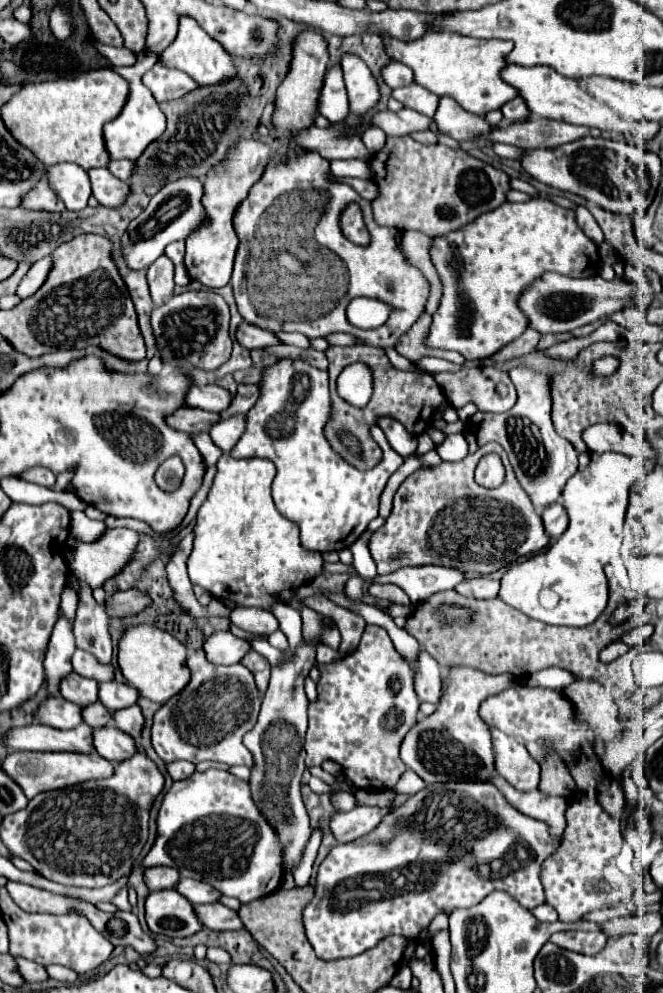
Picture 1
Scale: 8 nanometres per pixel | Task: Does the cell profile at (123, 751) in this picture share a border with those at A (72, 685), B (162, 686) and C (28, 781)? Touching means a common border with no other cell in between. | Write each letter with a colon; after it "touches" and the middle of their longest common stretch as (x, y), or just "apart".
A: apart
B: apart
C: touches (104, 758)

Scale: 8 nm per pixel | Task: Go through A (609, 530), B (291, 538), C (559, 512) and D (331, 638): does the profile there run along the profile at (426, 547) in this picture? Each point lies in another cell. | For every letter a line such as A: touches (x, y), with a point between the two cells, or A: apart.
A: touches (530, 556)
B: apart
C: touches (545, 527)
D: apart

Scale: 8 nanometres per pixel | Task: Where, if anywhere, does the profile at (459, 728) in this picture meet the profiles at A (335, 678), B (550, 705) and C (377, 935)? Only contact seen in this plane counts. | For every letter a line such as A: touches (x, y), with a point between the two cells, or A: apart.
A: touches (401, 743)
B: touches (484, 700)
C: touches (459, 780)

